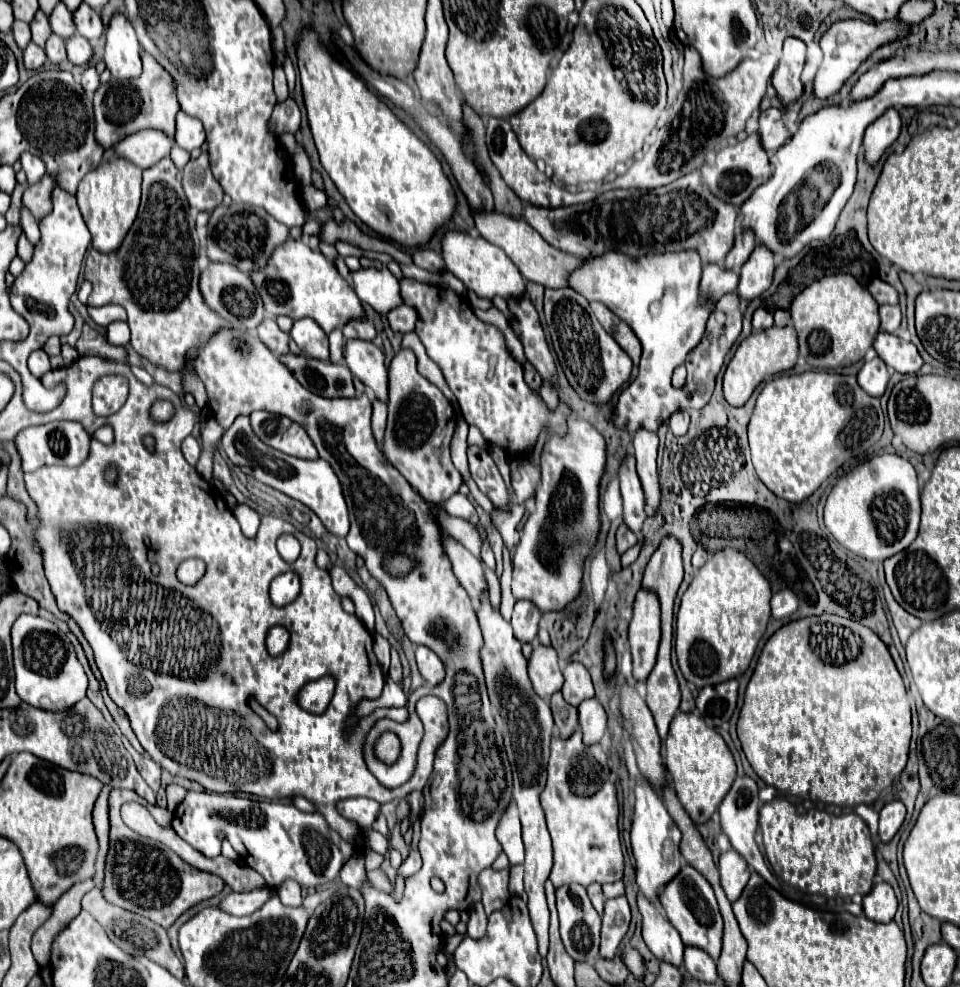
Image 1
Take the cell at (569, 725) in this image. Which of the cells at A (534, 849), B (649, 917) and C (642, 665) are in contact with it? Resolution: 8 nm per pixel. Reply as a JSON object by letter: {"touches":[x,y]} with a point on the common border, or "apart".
{"A":{"touches":[552,717]},"B":"apart","C":"apart"}

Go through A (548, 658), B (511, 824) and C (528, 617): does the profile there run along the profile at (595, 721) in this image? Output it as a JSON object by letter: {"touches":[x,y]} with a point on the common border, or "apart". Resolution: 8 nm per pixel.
{"A":"apart","B":"apart","C":"apart"}

